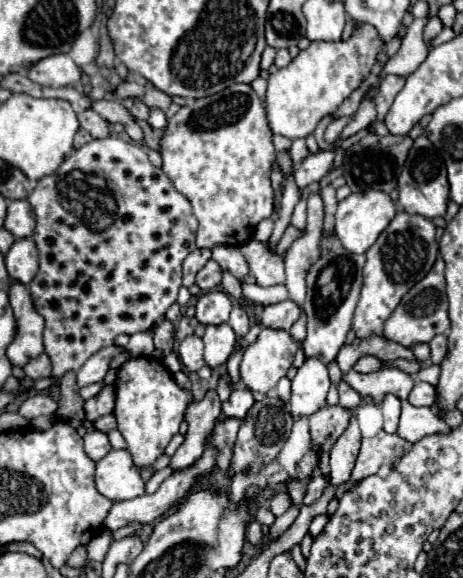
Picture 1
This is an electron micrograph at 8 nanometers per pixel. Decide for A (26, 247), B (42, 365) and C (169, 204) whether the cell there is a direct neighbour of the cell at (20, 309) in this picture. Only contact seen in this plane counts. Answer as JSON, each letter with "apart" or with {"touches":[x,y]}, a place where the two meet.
{"A":{"touches":[19,282]},"B":{"touches":[34,357]},"C":{"touches":[40,314]}}

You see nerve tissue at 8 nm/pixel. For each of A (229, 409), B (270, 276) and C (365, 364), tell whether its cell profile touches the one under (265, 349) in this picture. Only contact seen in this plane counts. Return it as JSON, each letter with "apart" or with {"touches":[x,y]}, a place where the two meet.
{"A":{"touches":[248,389]},"B":"apart","C":"apart"}

